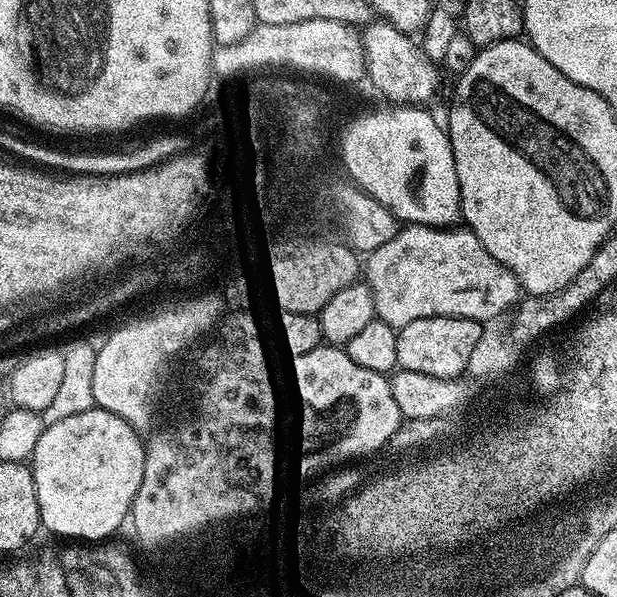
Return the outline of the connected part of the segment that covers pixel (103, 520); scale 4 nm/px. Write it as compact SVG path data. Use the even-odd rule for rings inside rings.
M88 406L88 409L48 424L41 431L30 457L30 467L38 494L40 522L45 529L49 528L56 536L73 536L71 539L76 542L104 542L111 537L108 536L111 532L119 530L120 523L125 523L143 471L144 450L138 444L135 430L118 413Z

